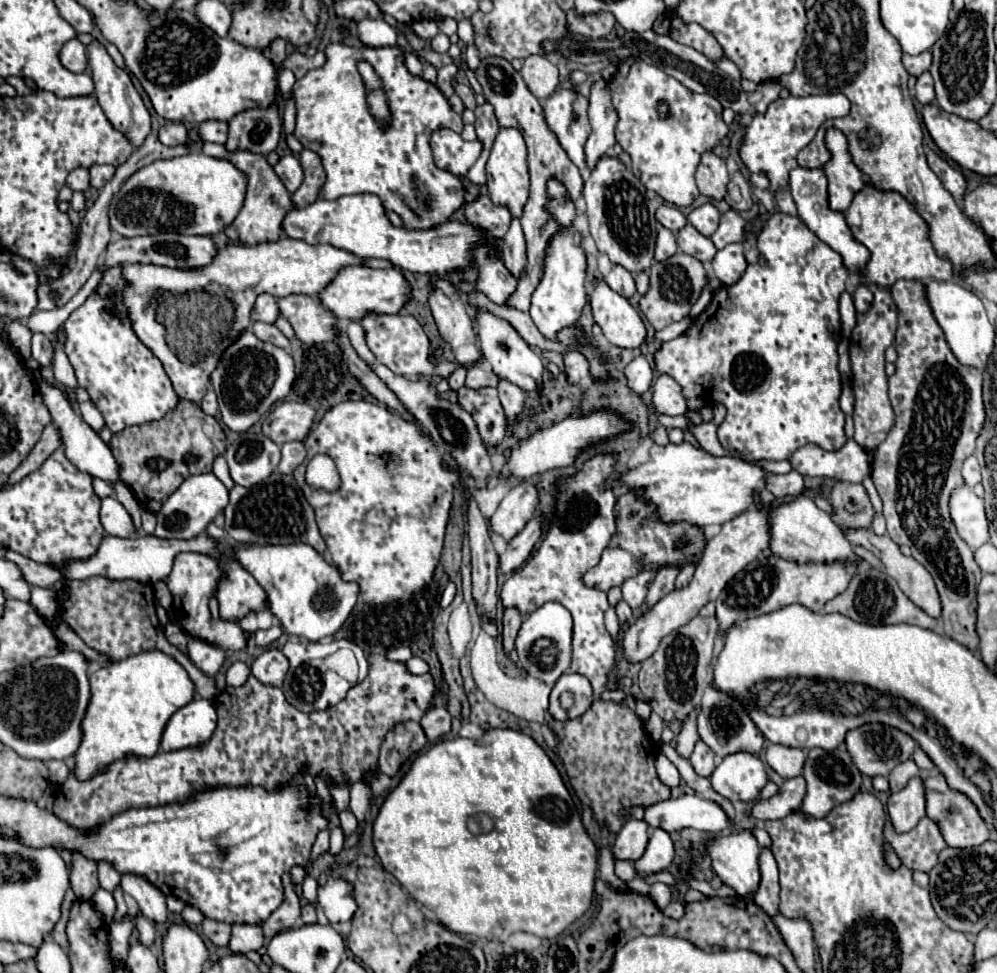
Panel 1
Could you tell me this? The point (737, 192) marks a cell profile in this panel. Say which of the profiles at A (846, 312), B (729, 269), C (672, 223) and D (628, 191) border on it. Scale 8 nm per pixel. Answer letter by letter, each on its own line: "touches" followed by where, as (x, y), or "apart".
A: apart
B: apart
C: apart
D: apart

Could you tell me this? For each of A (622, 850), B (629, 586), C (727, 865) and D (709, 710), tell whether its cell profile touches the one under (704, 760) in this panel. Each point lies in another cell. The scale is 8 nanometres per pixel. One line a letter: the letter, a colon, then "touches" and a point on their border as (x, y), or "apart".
A: apart
B: apart
C: apart
D: touches (710, 749)

